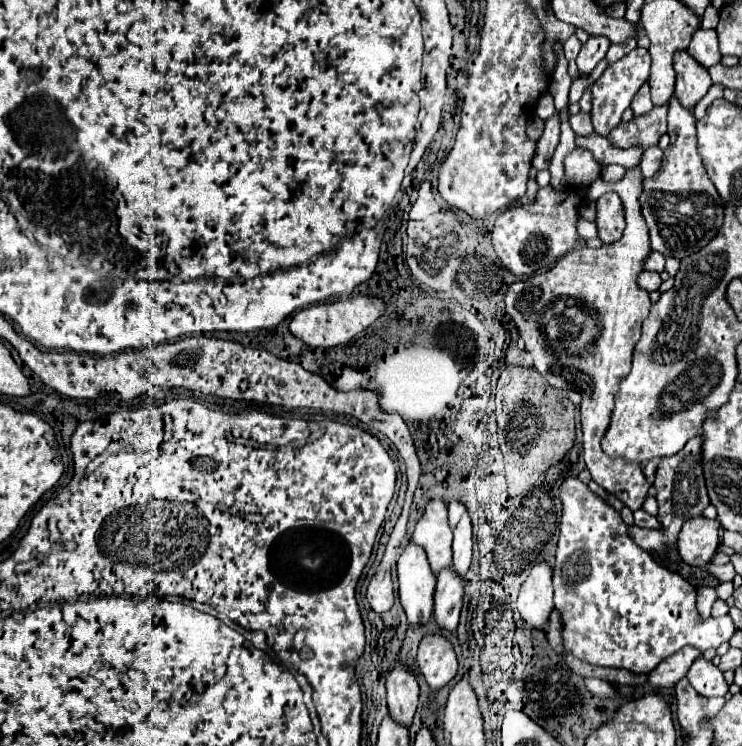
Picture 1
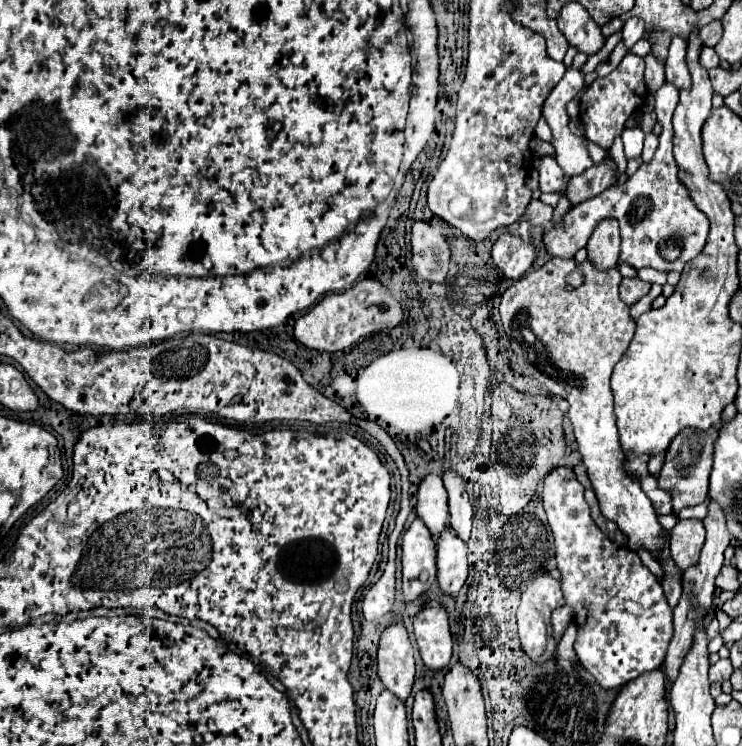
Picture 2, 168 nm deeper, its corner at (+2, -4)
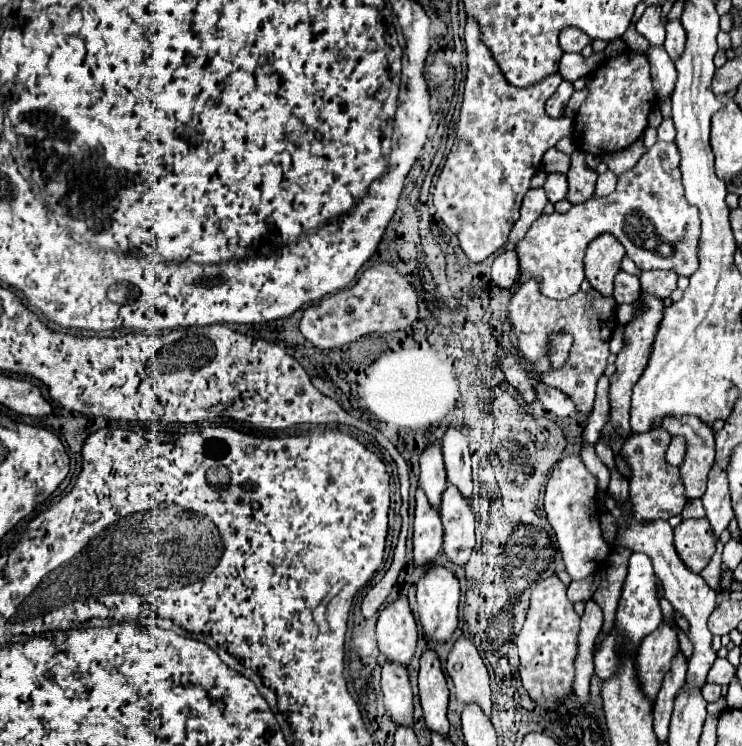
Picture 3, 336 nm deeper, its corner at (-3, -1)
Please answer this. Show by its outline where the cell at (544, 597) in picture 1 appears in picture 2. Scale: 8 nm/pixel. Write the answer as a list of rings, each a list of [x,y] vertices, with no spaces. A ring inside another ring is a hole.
[[[549,573],[539,575],[525,591],[521,597],[521,605],[517,609],[517,625],[519,625],[519,639],[521,639],[521,647],[523,651],[535,661],[535,663],[543,663],[547,659],[553,657],[553,651],[557,647],[555,639],[553,639],[553,629],[551,629],[551,611],[555,607],[563,605],[563,593],[559,587],[559,581],[553,579]]]

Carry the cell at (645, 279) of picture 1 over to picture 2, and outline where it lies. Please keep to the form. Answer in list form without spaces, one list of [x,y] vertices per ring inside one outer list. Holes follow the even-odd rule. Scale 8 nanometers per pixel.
[[[637,277],[633,279],[623,279],[621,285],[619,285],[619,291],[621,291],[621,299],[627,303],[627,305],[633,305],[637,303],[641,297],[645,297],[651,289],[651,283],[645,283],[645,281],[639,281]]]

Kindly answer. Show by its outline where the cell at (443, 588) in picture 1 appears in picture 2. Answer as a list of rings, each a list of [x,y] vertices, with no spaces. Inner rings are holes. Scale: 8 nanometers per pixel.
[[[447,527],[437,543],[437,583],[443,593],[457,597],[467,579],[467,545]]]

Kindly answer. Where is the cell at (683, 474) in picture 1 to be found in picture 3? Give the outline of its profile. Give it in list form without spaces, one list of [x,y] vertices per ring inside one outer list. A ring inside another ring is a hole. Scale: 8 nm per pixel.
[[[666,416],[660,426],[672,436],[684,436],[688,440],[680,474],[686,486],[686,496],[702,498],[714,460],[714,430],[698,416]]]

